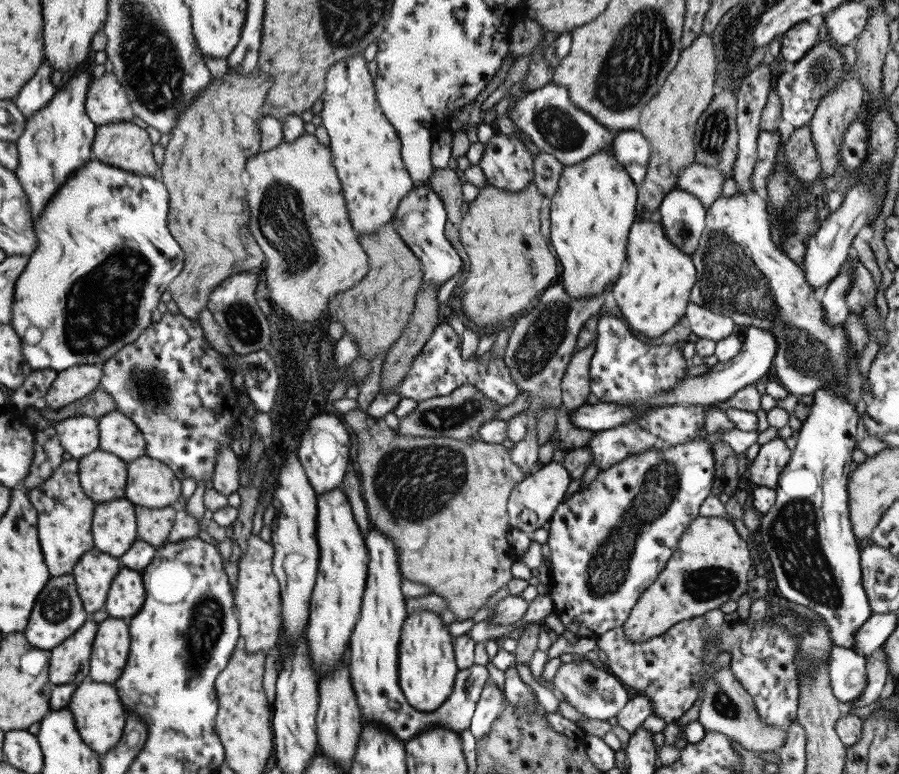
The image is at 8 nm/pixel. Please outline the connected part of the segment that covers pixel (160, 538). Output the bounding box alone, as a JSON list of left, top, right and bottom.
[135,505,177,548]

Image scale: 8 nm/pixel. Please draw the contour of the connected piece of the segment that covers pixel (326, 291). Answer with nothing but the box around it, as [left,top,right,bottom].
[246,132,370,326]

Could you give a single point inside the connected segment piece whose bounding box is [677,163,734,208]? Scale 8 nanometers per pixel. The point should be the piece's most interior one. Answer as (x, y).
(704, 182)

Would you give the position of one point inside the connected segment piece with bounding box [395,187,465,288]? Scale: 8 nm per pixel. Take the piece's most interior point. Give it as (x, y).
(421, 214)

